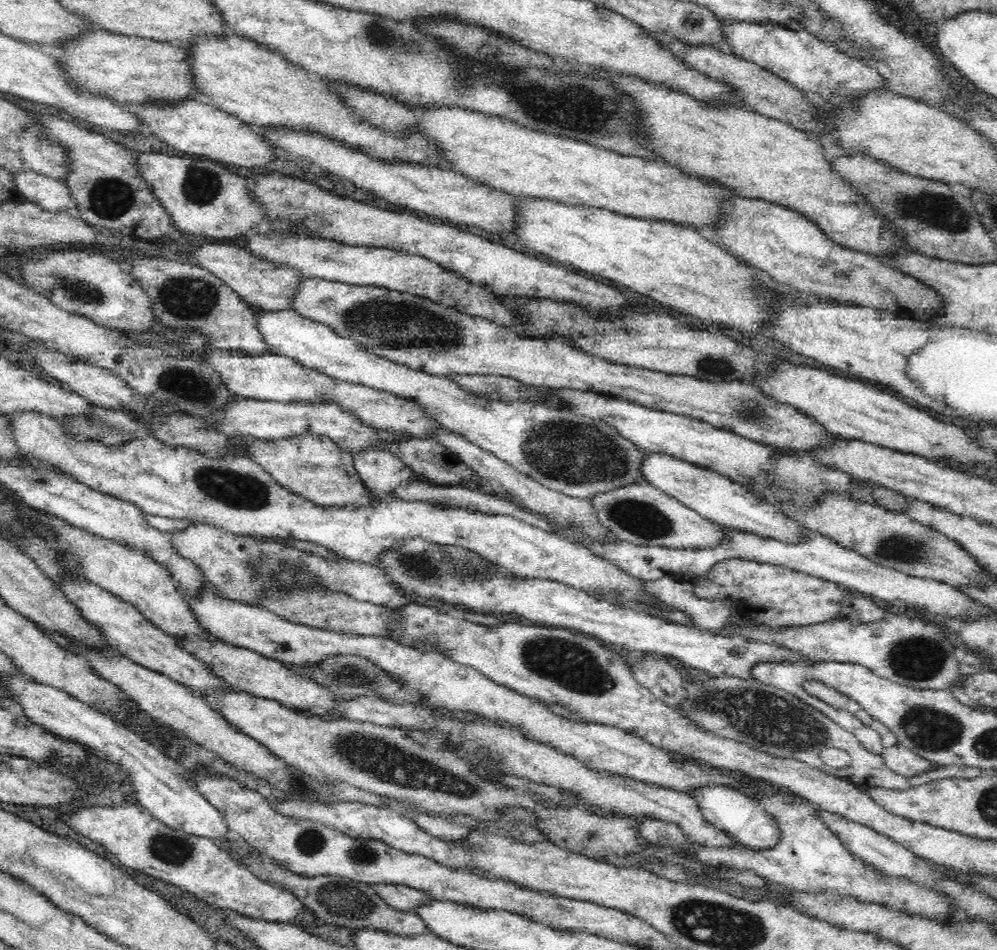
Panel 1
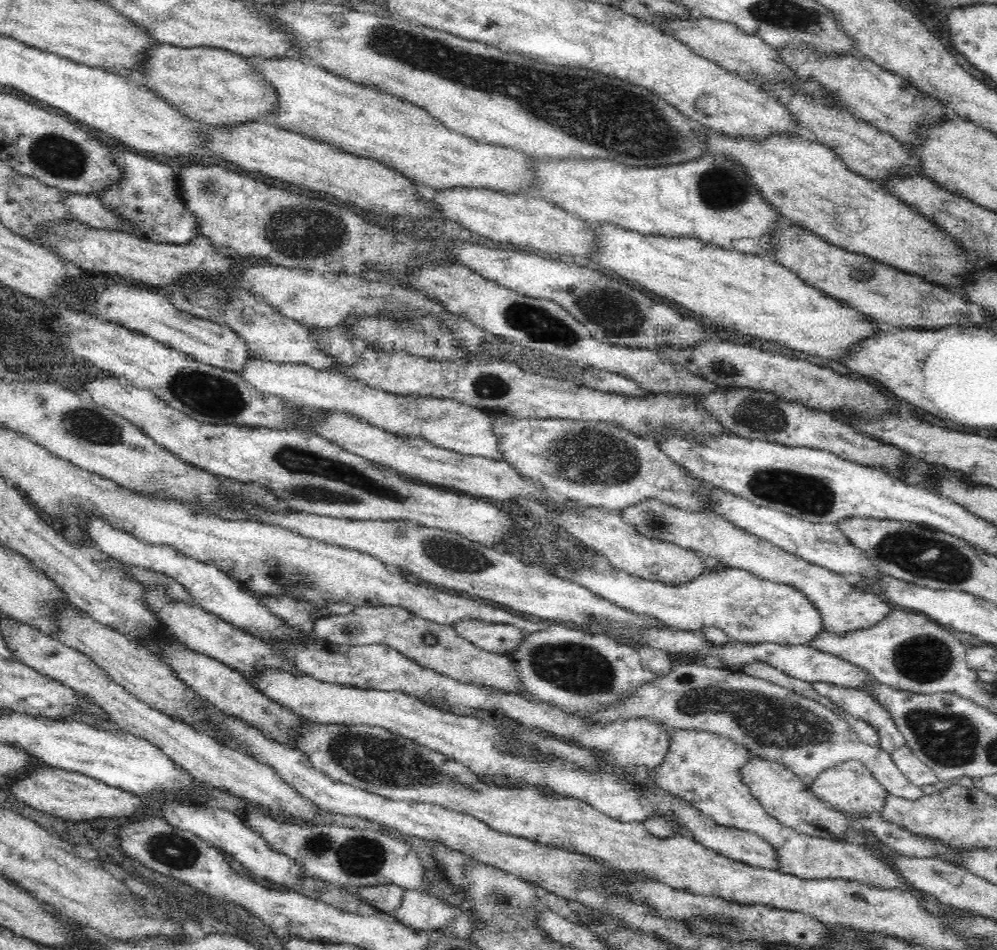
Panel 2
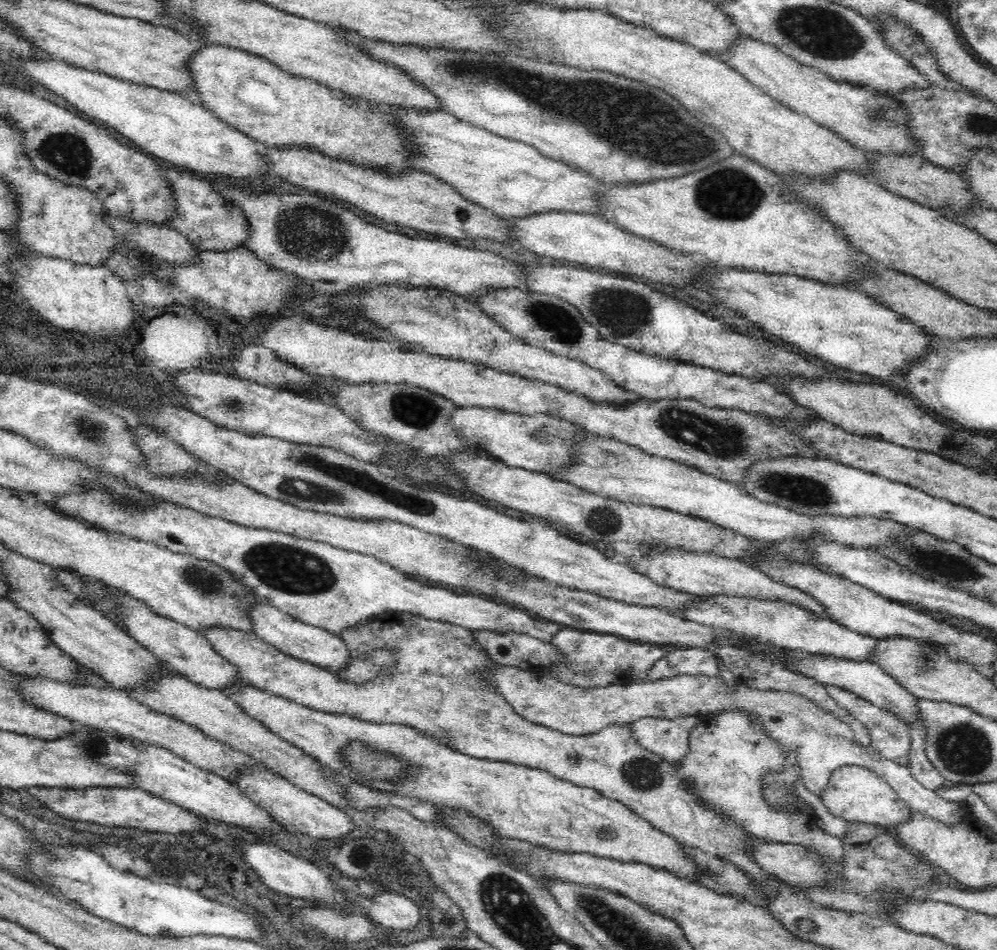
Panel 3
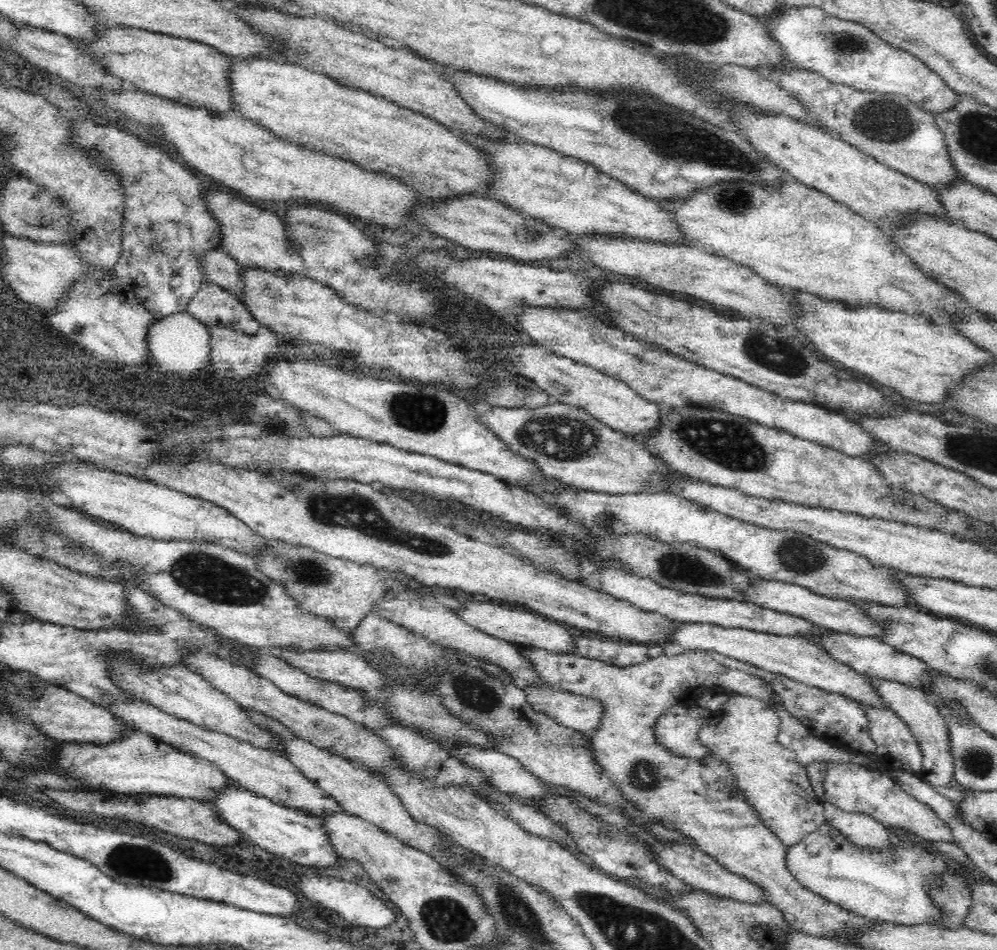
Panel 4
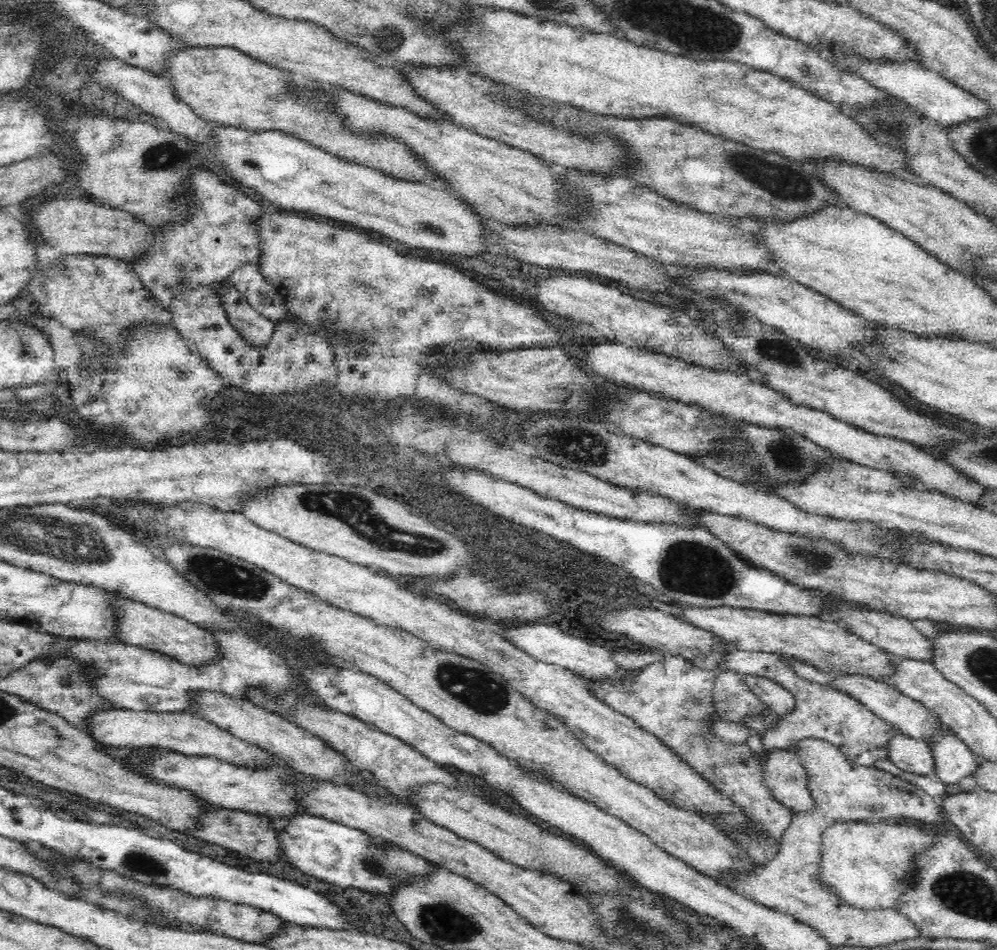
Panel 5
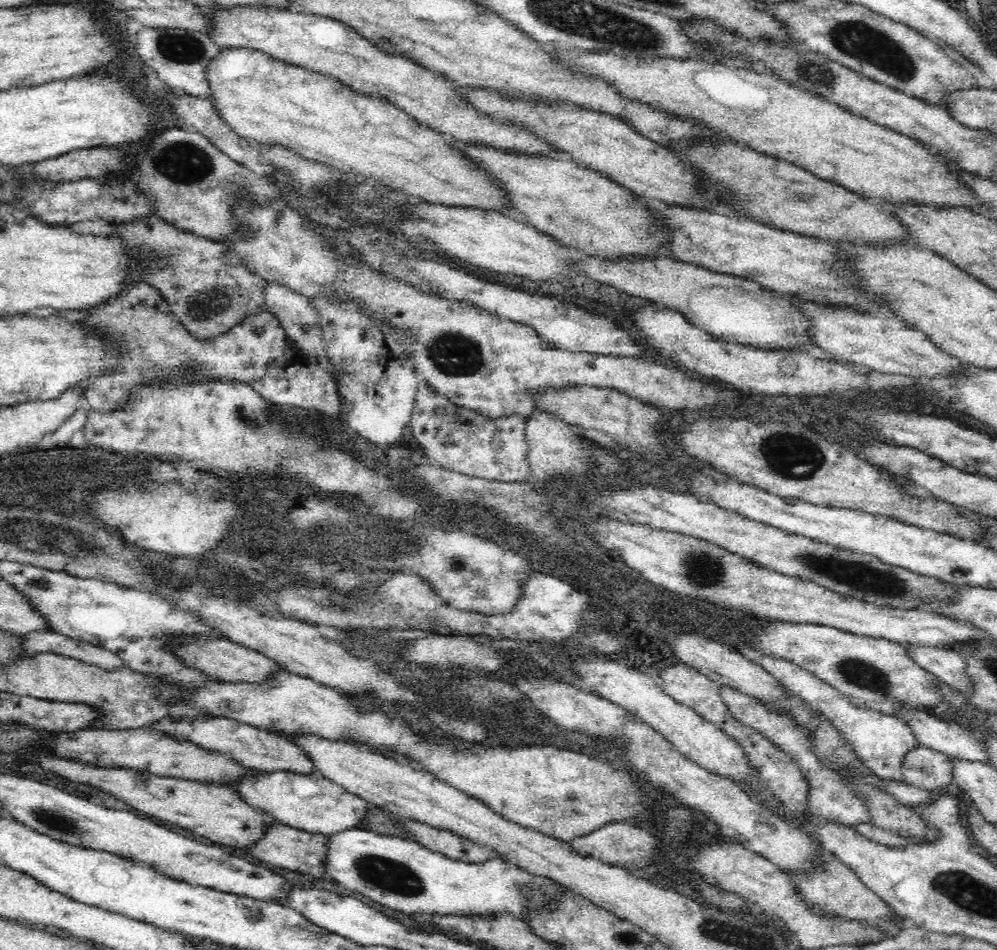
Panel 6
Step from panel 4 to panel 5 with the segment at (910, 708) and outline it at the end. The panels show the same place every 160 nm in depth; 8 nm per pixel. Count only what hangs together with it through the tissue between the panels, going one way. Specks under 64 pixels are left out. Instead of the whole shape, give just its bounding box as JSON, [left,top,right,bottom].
[930,732,981,784]

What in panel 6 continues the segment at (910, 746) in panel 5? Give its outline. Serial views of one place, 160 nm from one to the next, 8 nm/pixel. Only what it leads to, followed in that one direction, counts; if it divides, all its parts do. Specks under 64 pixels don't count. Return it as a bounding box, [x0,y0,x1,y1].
[904,747,954,790]

